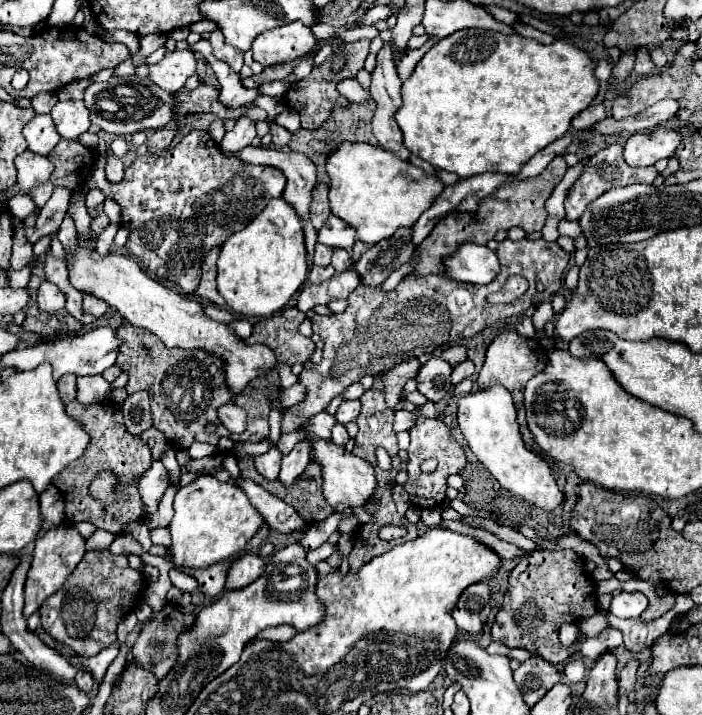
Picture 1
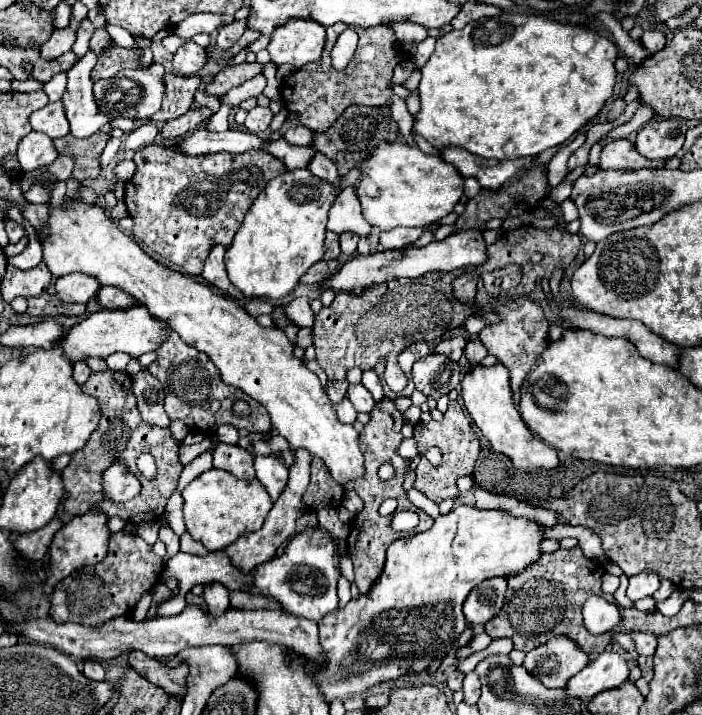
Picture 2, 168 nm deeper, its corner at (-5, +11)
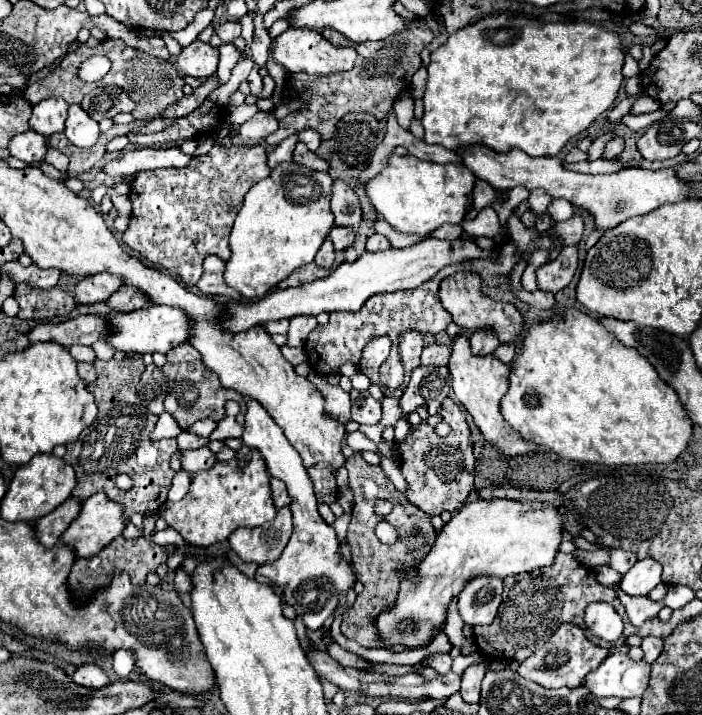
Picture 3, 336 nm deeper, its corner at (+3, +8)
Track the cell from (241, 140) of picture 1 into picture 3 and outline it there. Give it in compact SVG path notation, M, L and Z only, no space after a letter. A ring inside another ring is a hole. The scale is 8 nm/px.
M258 111L252 119L248 119L244 125L238 127L238 135L242 137L244 143L252 143L268 137L276 129L278 129L278 119L272 113Z

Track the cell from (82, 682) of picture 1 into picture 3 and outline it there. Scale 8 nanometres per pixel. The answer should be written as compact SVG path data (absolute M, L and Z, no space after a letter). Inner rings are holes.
M94 663L80 665L74 671L72 679L74 679L74 683L84 685L84 687L92 687L92 689L100 689L100 687L106 687L110 683L108 677L106 677L106 673L98 665L94 665Z

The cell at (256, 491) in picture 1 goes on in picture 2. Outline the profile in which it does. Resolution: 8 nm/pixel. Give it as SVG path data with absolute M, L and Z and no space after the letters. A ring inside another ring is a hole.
M218 442L212 450L212 458L214 458L212 466L218 470L232 472L236 478L244 478L244 480L254 478L254 458L244 448Z

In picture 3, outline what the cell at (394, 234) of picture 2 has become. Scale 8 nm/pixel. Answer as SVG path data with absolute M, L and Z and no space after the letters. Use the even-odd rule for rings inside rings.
M372 235L372 237L368 237L368 243L366 243L368 251L386 251L390 247L392 245L390 245L390 241L384 235Z

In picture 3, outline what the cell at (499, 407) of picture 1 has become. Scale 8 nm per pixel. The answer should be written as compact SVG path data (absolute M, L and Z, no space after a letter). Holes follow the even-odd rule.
M460 335L452 343L452 357L450 357L448 369L452 375L452 389L456 399L472 415L474 425L480 429L480 433L488 443L492 443L506 455L524 455L538 449L534 443L526 443L518 433L514 433L514 429L510 429L500 415L500 399L508 391L508 375L510 375L510 367L506 363L500 363L492 355L486 355L486 357L472 355L468 339Z

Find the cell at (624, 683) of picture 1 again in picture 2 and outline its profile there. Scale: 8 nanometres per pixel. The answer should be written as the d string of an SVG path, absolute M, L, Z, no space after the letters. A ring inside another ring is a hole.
M632 632L632 638L634 638L634 642L636 642L636 650L638 650L638 654L652 656L652 654L656 652L658 636L654 636L654 634L640 634L640 632Z

